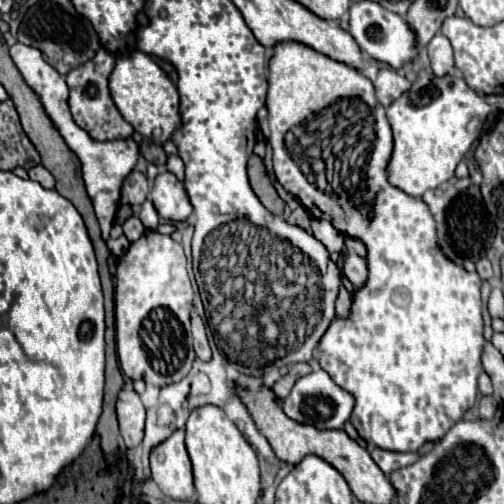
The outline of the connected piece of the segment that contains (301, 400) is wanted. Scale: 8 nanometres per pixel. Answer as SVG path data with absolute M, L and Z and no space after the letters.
M317 368L311 374L299 378L289 392L289 396L283 400L283 412L287 418L299 424L311 424L317 430L329 430L329 428L343 428L343 424L349 420L353 410L353 396L345 390L341 390L325 370Z

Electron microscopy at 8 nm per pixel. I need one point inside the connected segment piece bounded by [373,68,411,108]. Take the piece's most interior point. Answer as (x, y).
(389, 85)

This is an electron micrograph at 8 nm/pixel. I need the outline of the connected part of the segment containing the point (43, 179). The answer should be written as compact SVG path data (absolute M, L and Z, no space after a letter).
M41 164L39 166L33 166L29 170L29 178L39 182L43 188L55 188L55 178L49 174L49 170L45 170Z

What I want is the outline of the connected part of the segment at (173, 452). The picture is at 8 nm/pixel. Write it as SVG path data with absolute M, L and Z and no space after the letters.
M175 430L151 452L151 476L163 494L173 500L189 500L195 494L191 460L183 442L183 430Z

